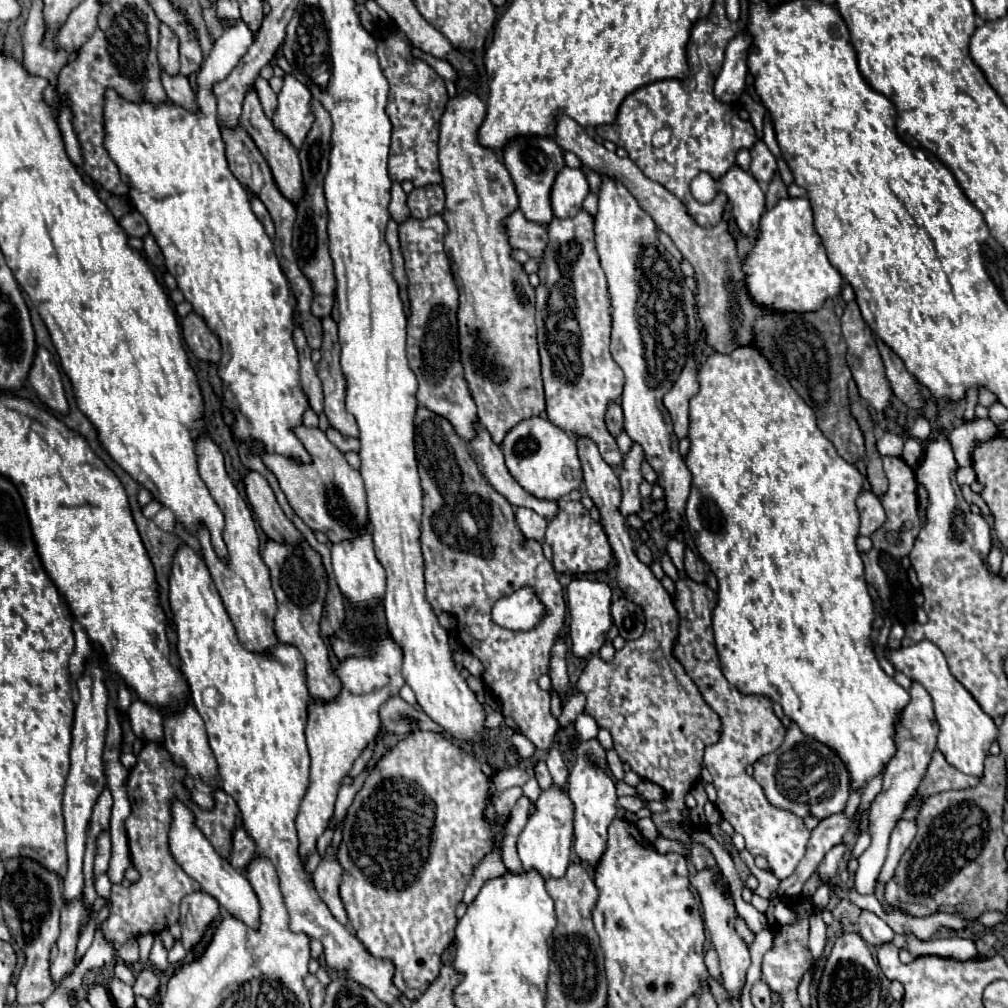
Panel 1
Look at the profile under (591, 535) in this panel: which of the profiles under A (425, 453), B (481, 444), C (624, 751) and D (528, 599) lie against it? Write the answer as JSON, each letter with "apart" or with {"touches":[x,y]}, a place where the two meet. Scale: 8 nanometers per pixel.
{"A":{"touches":[554,568]},"B":{"touches":[557,513]},"C":{"touches":[606,536]},"D":"apart"}

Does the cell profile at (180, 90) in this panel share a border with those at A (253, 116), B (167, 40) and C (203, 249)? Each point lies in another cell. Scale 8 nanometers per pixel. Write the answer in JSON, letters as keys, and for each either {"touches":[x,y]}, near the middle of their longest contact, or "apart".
{"A":"apart","B":{"touches":[169,73]},"C":{"touches":[184,106]}}

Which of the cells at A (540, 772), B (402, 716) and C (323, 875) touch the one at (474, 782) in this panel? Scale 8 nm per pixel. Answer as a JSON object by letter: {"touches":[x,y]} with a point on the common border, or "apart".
{"A":"apart","B":{"touches":[425,730]},"C":{"touches":[338,888]}}

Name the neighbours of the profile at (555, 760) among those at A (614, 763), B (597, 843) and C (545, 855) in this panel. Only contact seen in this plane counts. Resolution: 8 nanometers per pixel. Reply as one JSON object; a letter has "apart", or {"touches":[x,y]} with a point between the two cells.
{"A":"apart","B":{"touches":[567,779]},"C":{"touches":[559,785]}}

